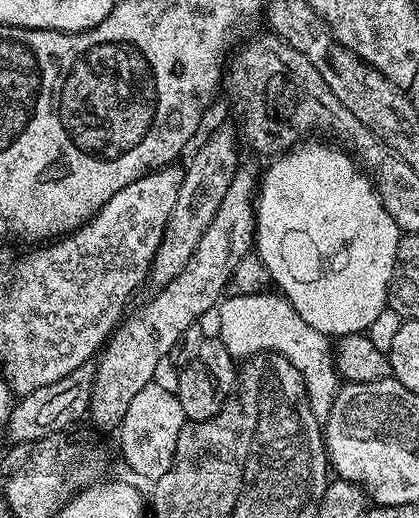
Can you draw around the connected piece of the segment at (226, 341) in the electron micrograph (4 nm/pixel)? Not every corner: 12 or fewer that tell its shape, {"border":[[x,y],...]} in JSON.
{"border":[[233,293],[217,307],[235,359],[274,353],[328,415],[339,386],[330,336],[283,295]]}

